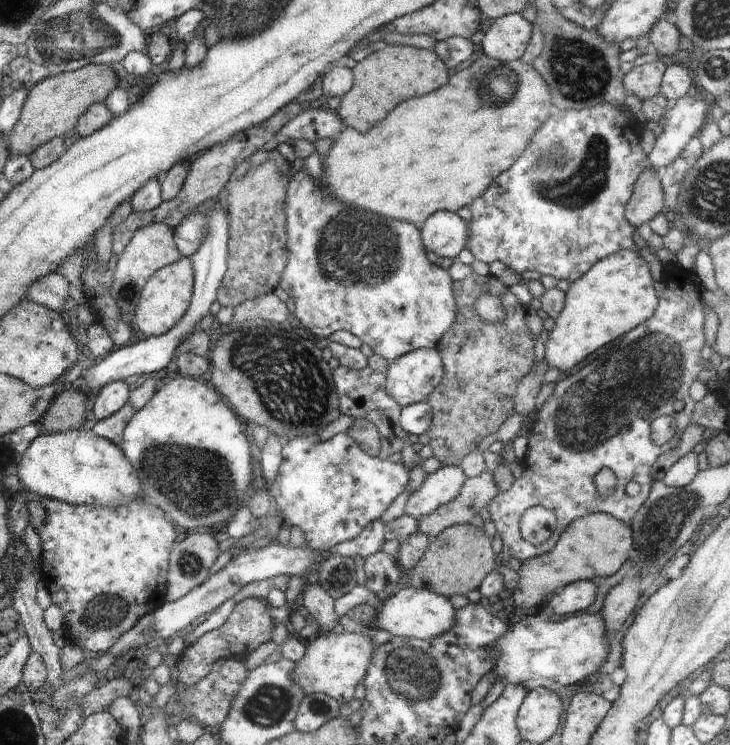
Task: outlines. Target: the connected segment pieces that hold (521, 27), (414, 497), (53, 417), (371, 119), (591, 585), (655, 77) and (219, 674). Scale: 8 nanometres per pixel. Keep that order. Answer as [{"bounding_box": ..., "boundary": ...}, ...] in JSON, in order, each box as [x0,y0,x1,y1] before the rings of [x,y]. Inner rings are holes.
[{"bounding_box":[479,14,532,65],"boundary":[[[505,14],[494,20],[479,46],[499,65],[512,63],[525,53],[532,36],[532,23],[521,14]]]},{"bounding_box":[405,465,466,519],"boundary":[[[454,465],[441,466],[436,472],[427,474],[422,488],[408,496],[405,514],[418,519],[434,512],[458,496],[466,479],[461,466]]]},{"bounding_box":[42,391,86,433],"boundary":[[[59,391],[51,402],[50,408],[43,414],[42,426],[49,433],[76,431],[86,418],[84,396],[80,392]]]},{"bounding_box":[336,45,451,134],"boundary":[[[387,45],[358,61],[352,69],[352,88],[341,96],[340,106],[336,110],[346,127],[366,134],[378,122],[382,122],[404,100],[421,97],[433,90],[442,88],[450,81],[451,70],[438,58],[433,50],[412,46]],[[368,86],[374,86],[380,94],[370,96]]]},{"bounding_box":[547,580,597,616],"boundary":[[[580,580],[567,584],[558,594],[553,594],[547,606],[558,616],[576,614],[587,610],[596,602],[597,580]]]},{"bounding_box":[623,60,667,101],"boundary":[[[662,60],[636,65],[623,78],[628,94],[638,96],[641,101],[660,94],[661,80],[667,65]]]},{"bounding_box":[184,659,249,727],"boundary":[[[220,659],[213,664],[210,674],[203,678],[190,690],[184,688],[184,704],[186,710],[190,712],[190,716],[194,721],[198,721],[204,727],[221,726],[226,720],[232,700],[236,698],[236,694],[240,692],[244,680],[248,677],[249,671],[245,667],[243,661],[236,659]]]}]

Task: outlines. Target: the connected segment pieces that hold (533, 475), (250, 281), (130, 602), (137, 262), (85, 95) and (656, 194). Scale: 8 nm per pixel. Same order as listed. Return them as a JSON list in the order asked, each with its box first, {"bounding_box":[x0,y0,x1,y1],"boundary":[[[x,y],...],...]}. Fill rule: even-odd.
[{"bounding_box":[490,262,709,563],"boundary":[[[674,262],[668,266],[662,265],[662,278],[654,280],[654,288],[658,302],[652,318],[648,318],[646,322],[642,322],[625,335],[608,342],[593,356],[584,358],[579,362],[580,370],[555,384],[552,395],[543,404],[543,408],[537,410],[538,420],[534,428],[527,434],[527,455],[519,462],[522,467],[520,478],[515,480],[506,492],[499,492],[490,501],[490,518],[494,522],[498,536],[502,539],[503,546],[508,548],[512,557],[522,563],[532,561],[552,550],[568,525],[584,515],[608,513],[620,522],[631,524],[634,515],[651,493],[654,481],[651,473],[652,464],[658,460],[660,454],[672,450],[678,444],[682,431],[691,423],[695,401],[690,398],[689,390],[704,368],[700,350],[706,340],[704,318],[709,307],[704,306],[702,302],[700,297],[702,286],[695,272],[684,270]],[[677,400],[684,403],[684,408],[680,411],[674,409]],[[662,415],[668,415],[676,420],[677,436],[662,446],[656,446],[650,438],[651,426],[653,420]],[[601,468],[612,470],[617,480],[616,488],[608,498],[602,498],[594,486],[594,476]],[[630,482],[640,484],[640,493],[636,496],[629,496],[626,492],[626,486]],[[538,504],[552,510],[557,519],[557,526],[543,544],[534,546],[520,535],[519,522],[525,510]]]},{"bounding_box":[218,149,294,307],"boundary":[[[260,149],[236,166],[226,190],[229,243],[226,276],[218,289],[220,306],[237,307],[255,296],[274,293],[288,264],[286,248],[286,190],[294,168],[277,149]]]},{"bounding_box":[27,498,176,653],"boundary":[[[40,498],[36,502],[27,503],[29,511],[29,524],[35,528],[40,535],[43,550],[43,562],[40,566],[40,575],[45,582],[46,588],[51,596],[52,604],[59,606],[65,615],[66,623],[63,626],[65,636],[70,643],[78,646],[80,650],[86,649],[92,652],[106,653],[113,644],[124,634],[128,632],[139,618],[144,614],[154,612],[159,606],[165,603],[167,595],[167,572],[169,569],[169,556],[173,549],[174,540],[176,540],[176,530],[172,523],[165,517],[164,511],[156,506],[150,506],[146,501],[136,498],[134,502],[130,502],[128,506],[86,506],[73,505],[72,503],[62,502],[51,498]]]},{"bounding_box":[110,223,182,320],"boundary":[[[154,223],[139,228],[132,236],[132,240],[128,242],[128,246],[124,248],[124,252],[116,258],[116,268],[112,275],[110,294],[116,302],[119,314],[128,320],[133,314],[134,308],[138,306],[142,289],[152,274],[163,266],[178,262],[180,257],[182,254],[178,252],[174,242],[173,229],[169,225]]]},{"bounding_box":[7,63,119,156],"boundary":[[[88,63],[80,70],[52,73],[48,78],[29,89],[28,96],[23,104],[20,118],[14,127],[13,133],[7,137],[12,146],[12,156],[29,155],[39,146],[46,145],[56,137],[63,137],[68,130],[75,128],[79,118],[92,104],[106,100],[106,97],[116,86],[119,86],[119,77],[111,66],[99,63]]]},{"bounding_box":[625,167,664,229],"boundary":[[[647,167],[634,184],[632,196],[625,208],[626,220],[637,229],[664,210],[663,200],[664,192],[657,171]]]}]

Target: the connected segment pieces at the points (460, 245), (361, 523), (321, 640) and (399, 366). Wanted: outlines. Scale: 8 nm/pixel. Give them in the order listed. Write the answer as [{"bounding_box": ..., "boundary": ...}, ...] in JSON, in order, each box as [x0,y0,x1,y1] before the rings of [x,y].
[{"bounding_box":[419,210,468,260],"boundary":[[[438,210],[426,219],[419,231],[424,248],[436,256],[456,260],[467,248],[468,226],[457,213]]]},{"bounding_box":[265,433,409,554],"boundary":[[[339,433],[326,442],[318,442],[316,436],[294,438],[282,448],[282,465],[276,480],[265,484],[269,497],[274,498],[280,513],[280,520],[298,526],[305,534],[305,542],[318,554],[331,550],[342,542],[356,538],[370,522],[380,519],[388,506],[404,492],[409,484],[409,470],[403,463],[380,460],[371,457],[350,438],[349,434]]]},{"bounding_box":[291,629,374,704],"boundary":[[[371,629],[363,634],[340,630],[318,633],[315,640],[306,647],[304,656],[295,662],[291,671],[292,680],[300,687],[303,695],[322,693],[340,704],[348,703],[354,698],[356,686],[366,676],[374,648]]]},{"bounding_box":[386,348,444,407],"boundary":[[[437,348],[416,349],[389,363],[386,390],[401,407],[424,401],[444,376]]]}]

